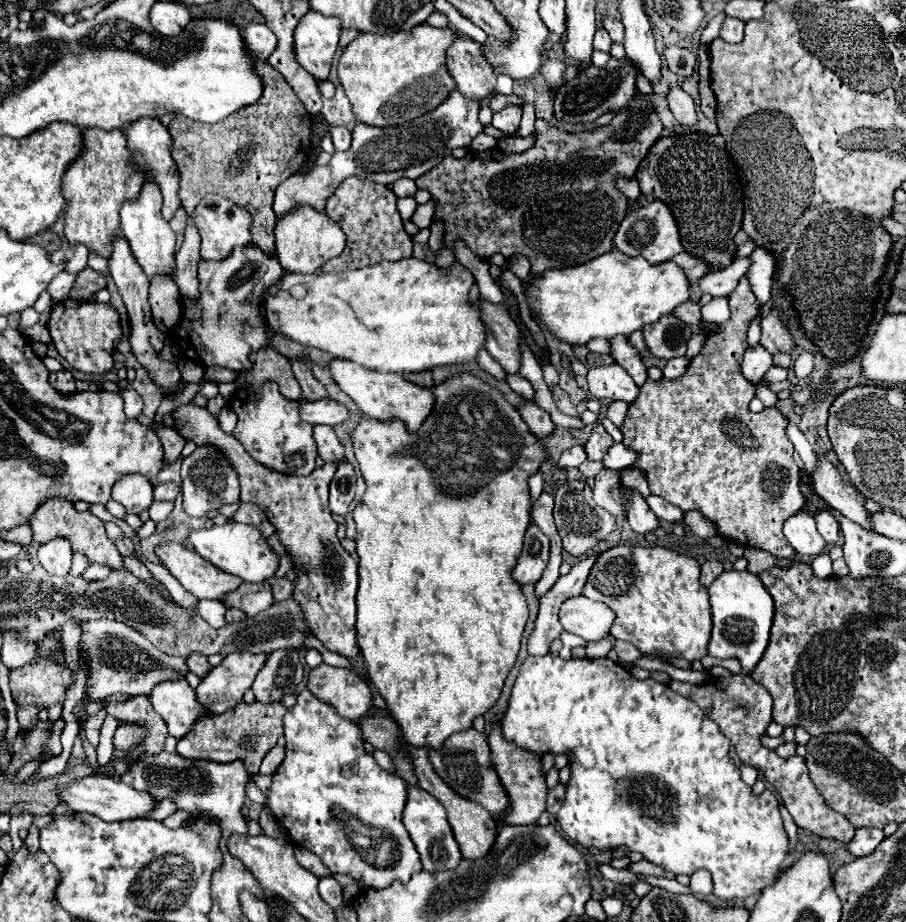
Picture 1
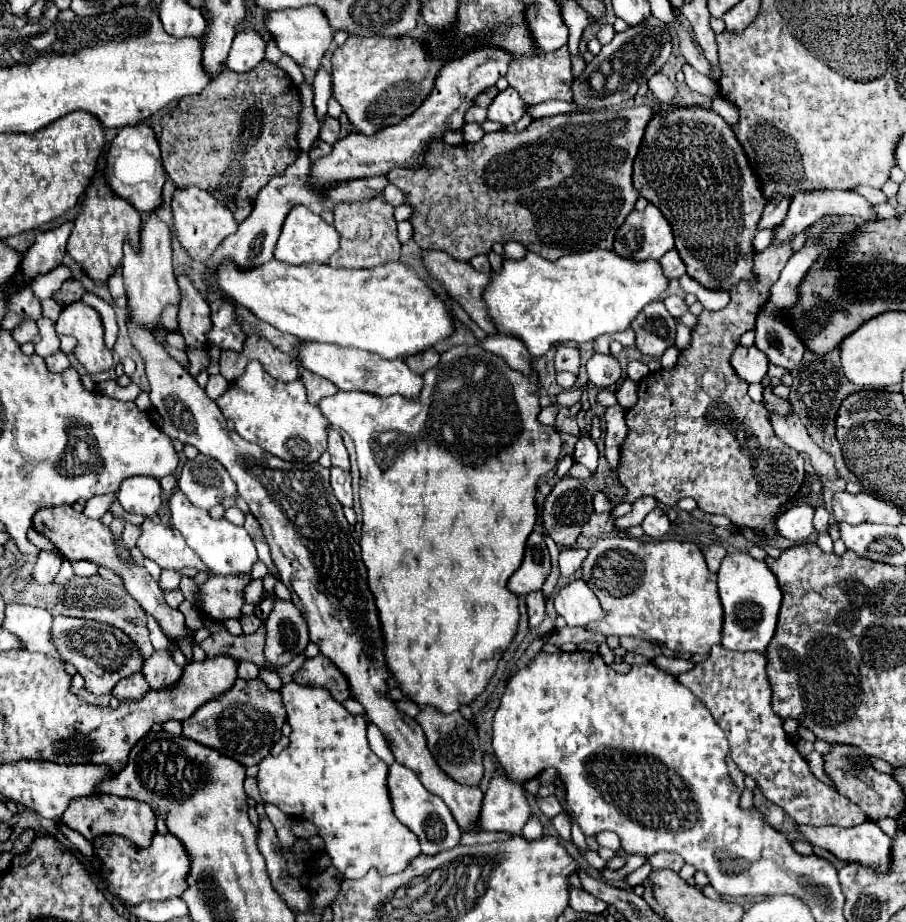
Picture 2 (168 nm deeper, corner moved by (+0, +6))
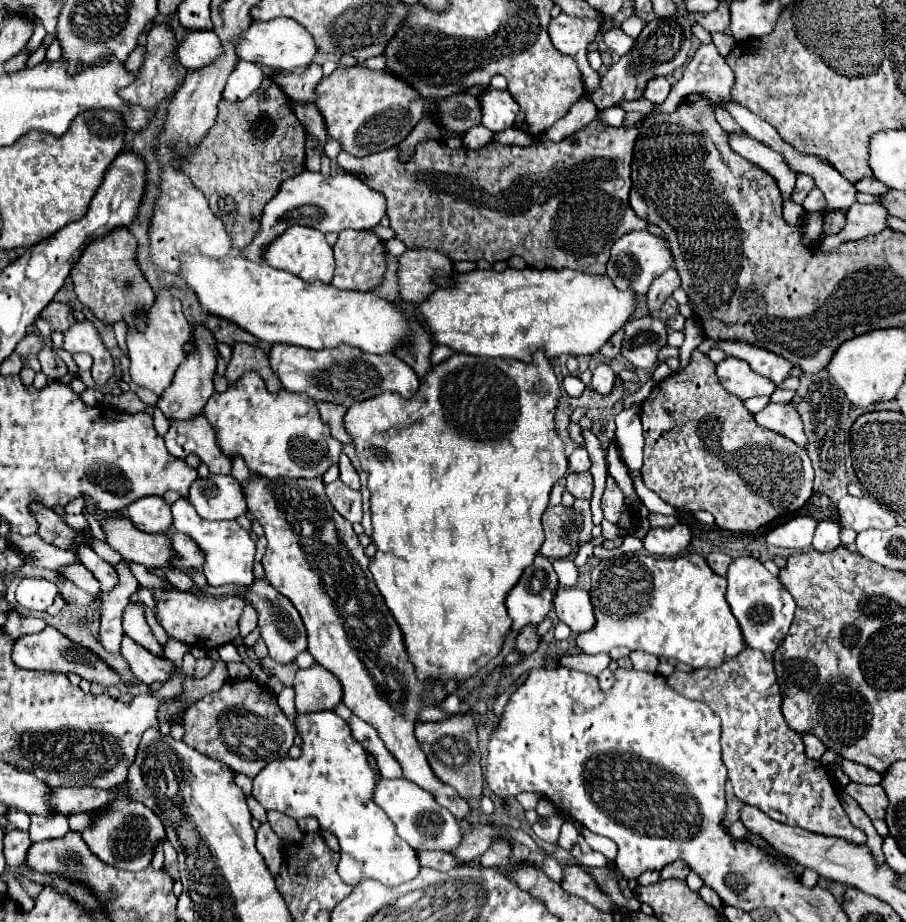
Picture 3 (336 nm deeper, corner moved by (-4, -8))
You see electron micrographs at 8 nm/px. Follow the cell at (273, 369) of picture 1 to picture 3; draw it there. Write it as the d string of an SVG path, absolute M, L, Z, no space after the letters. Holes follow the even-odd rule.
M236 342L232 346L232 358L228 360L228 368L226 368L224 376L228 378L228 382L236 382L248 370L260 374L270 392L282 390L278 376L270 368L266 352L258 346L252 346L252 344L246 344L246 342Z

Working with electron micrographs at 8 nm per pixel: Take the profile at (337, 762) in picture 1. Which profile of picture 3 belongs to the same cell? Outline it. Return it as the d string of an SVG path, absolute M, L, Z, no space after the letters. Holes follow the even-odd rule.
M332 710L296 716L302 738L302 756L298 760L282 756L272 760L254 778L252 796L266 808L278 810L294 820L316 816L320 828L332 832L340 842L340 878L356 886L364 878L374 878L386 886L398 886L412 880L420 862L394 830L392 820L372 802L378 776L368 764L364 748L350 736L348 724Z

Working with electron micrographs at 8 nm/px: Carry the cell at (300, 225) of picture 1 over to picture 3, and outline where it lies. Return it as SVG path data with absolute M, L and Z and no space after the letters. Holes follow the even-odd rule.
M288 226L286 232L282 232L282 236L278 236L276 240L272 240L272 244L268 244L262 252L262 258L266 264L270 264L272 268L278 270L286 270L296 274L298 278L306 280L306 282L332 282L334 276L334 254L332 254L332 246L326 242L324 234L316 232L316 228L308 228L308 226Z

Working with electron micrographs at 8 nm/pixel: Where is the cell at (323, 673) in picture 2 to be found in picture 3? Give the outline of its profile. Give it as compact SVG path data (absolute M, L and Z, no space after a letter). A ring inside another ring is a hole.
M320 664L298 670L294 678L294 690L298 712L334 710L336 704L342 700L342 684Z

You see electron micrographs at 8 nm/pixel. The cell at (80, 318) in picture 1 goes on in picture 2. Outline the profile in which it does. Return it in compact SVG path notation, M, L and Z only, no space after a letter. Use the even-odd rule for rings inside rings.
M80 302L66 306L56 320L56 334L74 336L78 340L74 356L90 374L98 374L112 368L112 350L104 344L104 326L100 314Z

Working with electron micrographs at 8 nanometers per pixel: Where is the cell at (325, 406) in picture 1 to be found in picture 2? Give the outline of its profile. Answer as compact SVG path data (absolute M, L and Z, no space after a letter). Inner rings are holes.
M454 346L440 356L440 362L424 374L424 388L418 400L406 400L402 396L376 398L366 392L336 392L334 396L322 398L318 408L328 418L332 426L342 428L356 446L358 468L360 468L360 506L364 512L362 520L362 560L368 568L368 588L372 590L380 628L384 642L384 660L396 680L402 694L422 706L434 706L436 710L450 714L460 710L460 706L470 706L488 686L494 676L498 662L504 652L516 638L520 612L518 612L518 594L508 590L508 578L522 564L522 554L526 538L536 524L536 484L542 474L552 470L560 458L562 440L556 428L544 426L538 422L540 402L538 402L538 376L522 376L516 370L510 370L502 358L486 352L480 346Z

